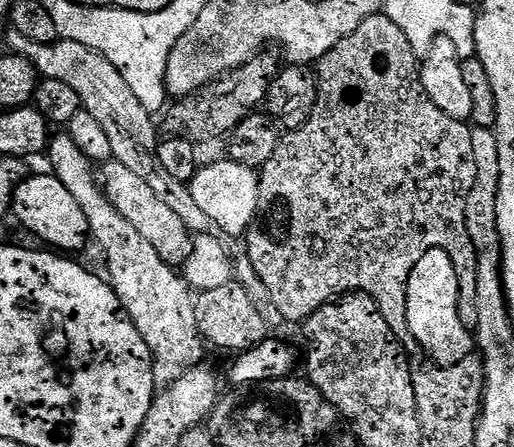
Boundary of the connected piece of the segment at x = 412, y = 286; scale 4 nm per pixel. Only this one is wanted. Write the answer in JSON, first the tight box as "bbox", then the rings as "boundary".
{"bbox":[406,249,474,365],"boundary":[[[431,249],[414,263],[406,287],[406,323],[423,356],[438,365],[457,365],[473,356],[474,337],[460,318],[460,284],[454,259],[444,249]]]}

